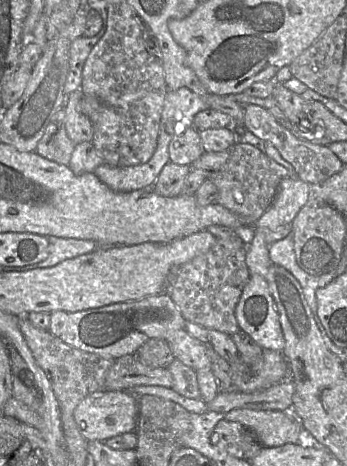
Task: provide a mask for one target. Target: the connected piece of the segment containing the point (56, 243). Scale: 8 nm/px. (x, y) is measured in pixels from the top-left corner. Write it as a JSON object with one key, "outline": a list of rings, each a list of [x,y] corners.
{"outline":[[[45,236],[49,241],[50,254],[42,262],[22,267],[19,272],[27,272],[40,268],[53,267],[65,260],[93,252],[98,245],[91,240],[68,239]]]}

